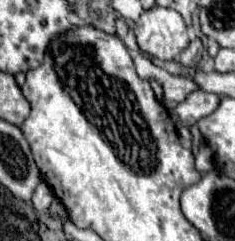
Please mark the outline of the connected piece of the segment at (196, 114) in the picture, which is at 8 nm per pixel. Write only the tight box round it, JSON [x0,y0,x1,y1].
[171,90,219,128]

